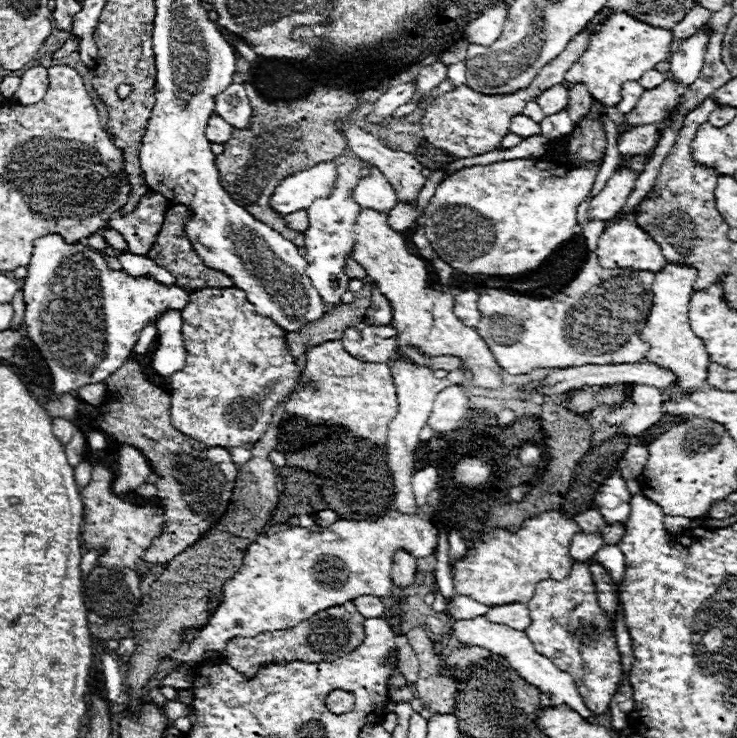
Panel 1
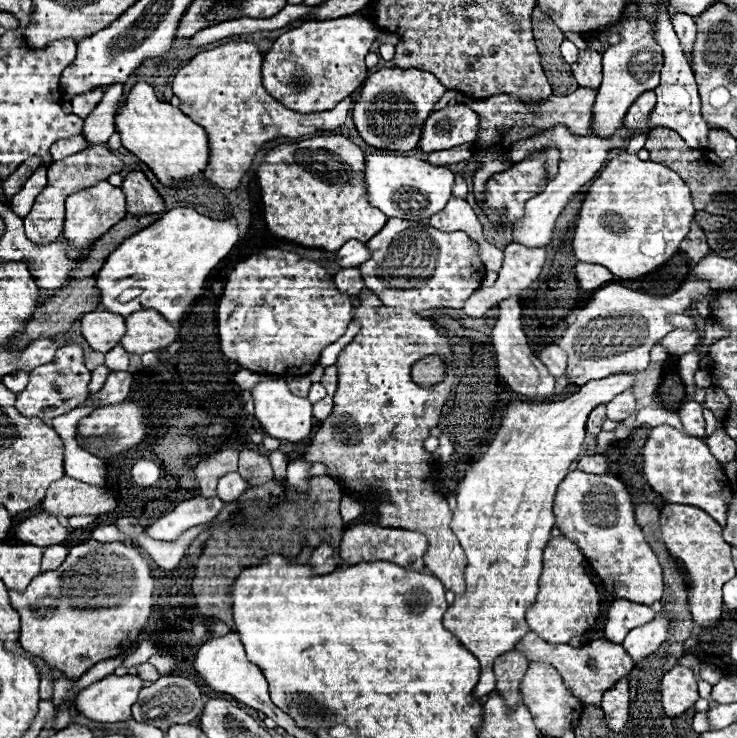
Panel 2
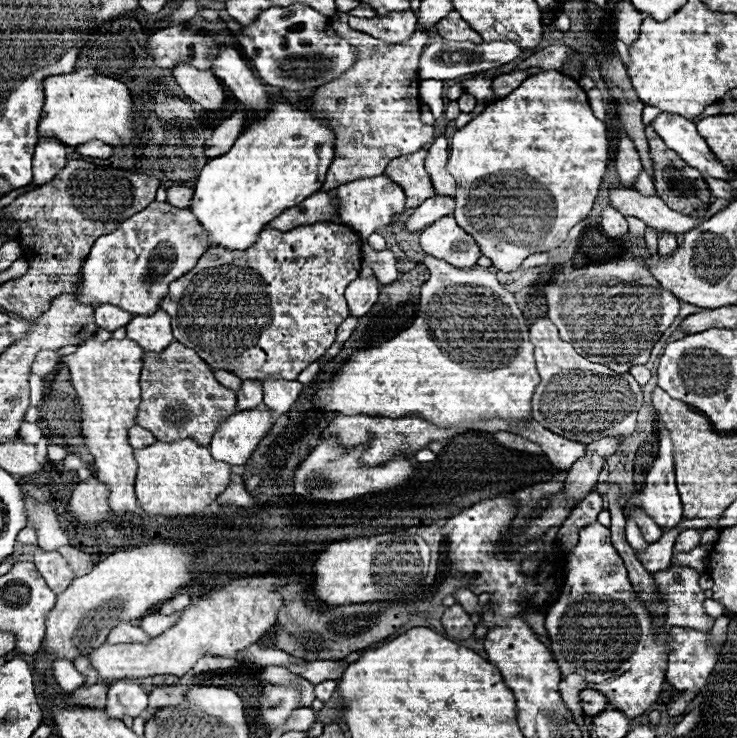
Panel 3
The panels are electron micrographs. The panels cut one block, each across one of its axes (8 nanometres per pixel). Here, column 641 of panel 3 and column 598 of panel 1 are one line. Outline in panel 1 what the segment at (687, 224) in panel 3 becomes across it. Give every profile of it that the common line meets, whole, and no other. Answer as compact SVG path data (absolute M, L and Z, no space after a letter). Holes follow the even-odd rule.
M622 168L622 170L616 170L610 180L606 182L606 186L602 188L600 194L596 194L592 200L590 200L590 218L594 220L608 220L612 218L614 214L618 214L622 210L622 206L626 204L632 188L634 188L634 182L636 182L636 174L628 168Z

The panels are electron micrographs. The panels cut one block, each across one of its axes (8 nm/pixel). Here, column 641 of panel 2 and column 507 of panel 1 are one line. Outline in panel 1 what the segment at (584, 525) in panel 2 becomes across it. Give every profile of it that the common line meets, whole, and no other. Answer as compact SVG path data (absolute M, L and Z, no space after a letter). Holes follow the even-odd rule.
M550 510L542 512L540 516L528 518L514 534L506 528L484 528L450 572L454 580L454 590L486 606L510 602L526 604L530 602L538 582L564 580L568 576L568 570L574 564L568 550L570 540L576 532L580 532L578 524L562 510Z

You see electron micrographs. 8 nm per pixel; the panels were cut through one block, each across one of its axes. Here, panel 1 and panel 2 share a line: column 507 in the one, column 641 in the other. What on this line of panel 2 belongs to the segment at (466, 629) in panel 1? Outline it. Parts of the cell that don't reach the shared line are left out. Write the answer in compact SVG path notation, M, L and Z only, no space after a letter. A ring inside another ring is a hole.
M658 612L652 622L630 630L622 646L628 650L634 662L640 662L664 642L668 626L670 626L670 618L664 616L664 612Z

